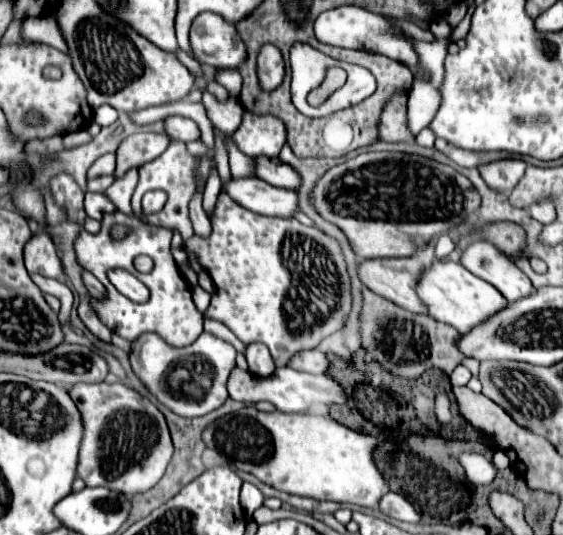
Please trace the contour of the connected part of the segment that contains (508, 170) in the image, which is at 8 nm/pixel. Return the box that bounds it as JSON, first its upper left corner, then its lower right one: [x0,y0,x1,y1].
[479,159,527,193]

